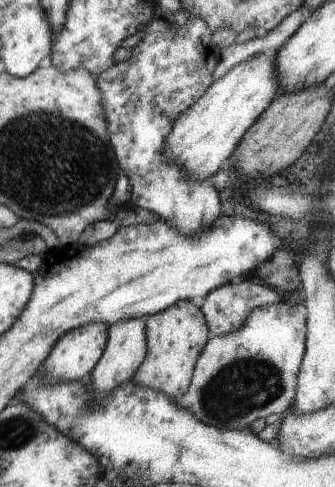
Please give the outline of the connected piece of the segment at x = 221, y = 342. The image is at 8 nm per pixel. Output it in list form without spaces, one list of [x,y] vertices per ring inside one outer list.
[[[287,302],[276,303],[260,308],[254,309],[254,312],[250,314],[246,324],[236,332],[227,335],[220,335],[217,337],[211,336],[209,344],[205,346],[203,354],[197,360],[195,366],[195,373],[193,381],[191,382],[188,392],[179,399],[176,398],[177,405],[184,410],[190,411],[203,423],[209,424],[210,426],[221,428],[225,430],[233,431],[248,431],[250,429],[250,422],[258,420],[258,418],[268,418],[270,414],[284,415],[288,410],[295,408],[295,402],[297,400],[297,388],[299,385],[299,374],[305,360],[305,352],[307,351],[307,313],[299,306],[293,307]]]

